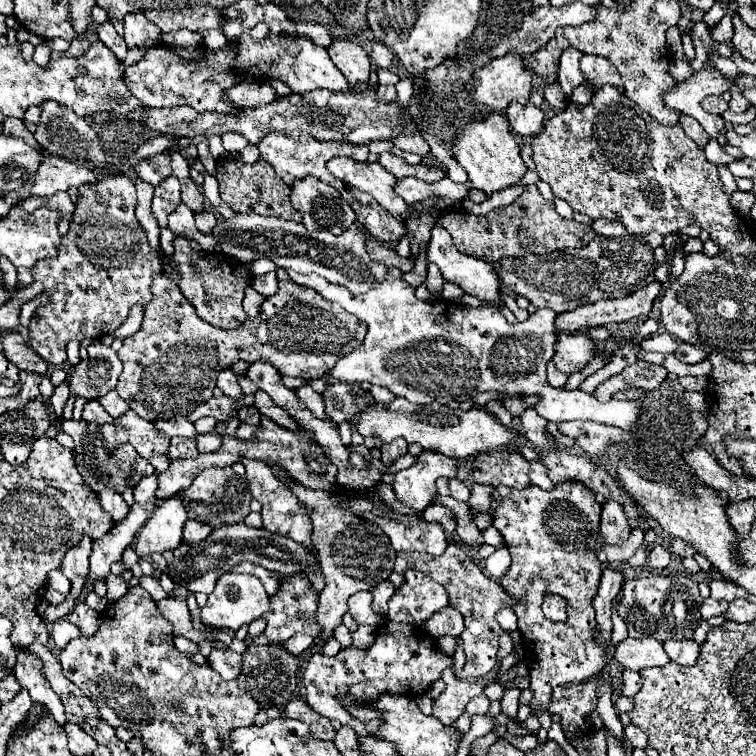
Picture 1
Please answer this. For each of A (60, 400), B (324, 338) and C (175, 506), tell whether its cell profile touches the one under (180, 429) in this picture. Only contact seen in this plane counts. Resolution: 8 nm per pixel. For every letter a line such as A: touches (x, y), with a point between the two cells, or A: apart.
A: apart
B: touches (169, 418)
C: apart

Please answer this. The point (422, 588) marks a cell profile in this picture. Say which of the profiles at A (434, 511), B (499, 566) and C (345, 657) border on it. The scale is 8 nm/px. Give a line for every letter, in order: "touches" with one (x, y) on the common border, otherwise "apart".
A: apart
B: apart
C: touches (402, 622)

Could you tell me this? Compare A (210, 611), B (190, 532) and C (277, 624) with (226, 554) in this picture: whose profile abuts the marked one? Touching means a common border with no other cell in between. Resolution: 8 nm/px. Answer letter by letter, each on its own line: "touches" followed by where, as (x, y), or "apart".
A: touches (218, 578)
B: touches (203, 539)
C: touches (291, 573)

